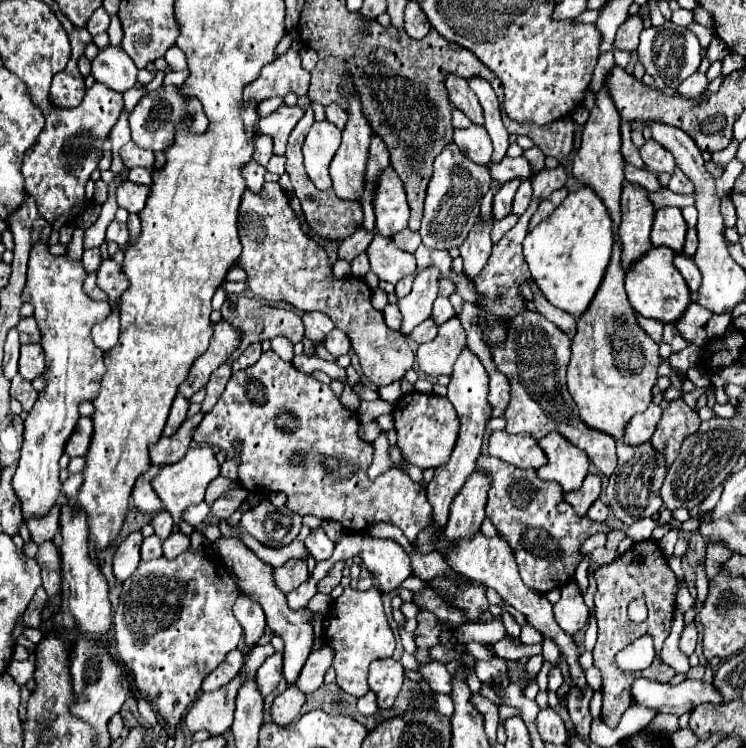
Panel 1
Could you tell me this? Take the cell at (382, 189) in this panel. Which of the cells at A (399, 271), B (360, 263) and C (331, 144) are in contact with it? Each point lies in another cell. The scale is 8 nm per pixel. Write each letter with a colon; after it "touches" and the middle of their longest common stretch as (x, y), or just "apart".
A: touches (382, 234)
B: apart
C: apart

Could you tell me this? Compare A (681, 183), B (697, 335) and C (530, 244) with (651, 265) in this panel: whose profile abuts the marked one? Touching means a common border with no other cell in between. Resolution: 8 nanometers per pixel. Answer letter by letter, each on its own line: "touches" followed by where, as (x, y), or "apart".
A: apart
B: touches (682, 312)
C: apart

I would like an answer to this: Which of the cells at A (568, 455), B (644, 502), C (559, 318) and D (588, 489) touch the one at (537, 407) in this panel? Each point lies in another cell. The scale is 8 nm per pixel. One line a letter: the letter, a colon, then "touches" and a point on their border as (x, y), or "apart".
A: touches (570, 443)
B: touches (617, 460)
C: touches (552, 322)
D: touches (599, 474)

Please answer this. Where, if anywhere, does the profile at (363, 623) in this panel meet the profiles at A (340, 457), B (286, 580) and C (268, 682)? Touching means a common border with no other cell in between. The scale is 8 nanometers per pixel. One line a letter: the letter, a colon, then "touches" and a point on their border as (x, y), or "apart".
A: apart
B: apart
C: apart

